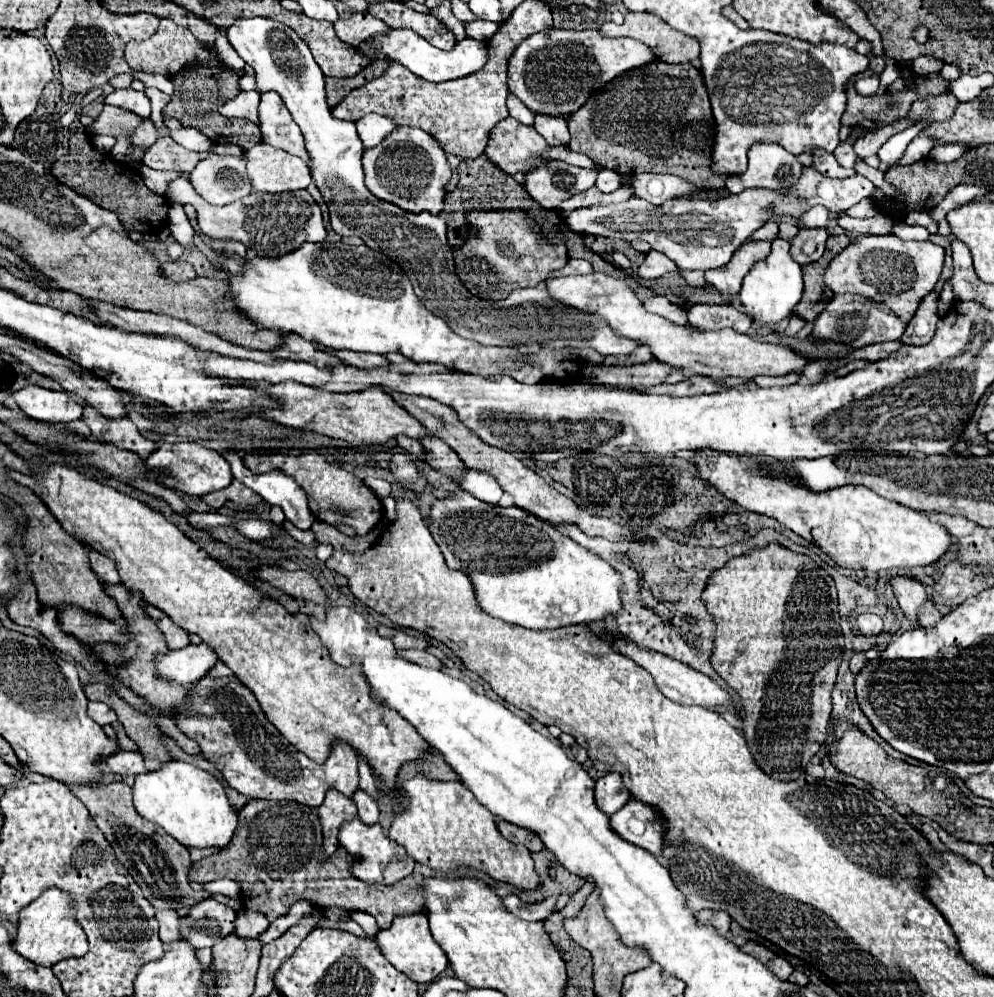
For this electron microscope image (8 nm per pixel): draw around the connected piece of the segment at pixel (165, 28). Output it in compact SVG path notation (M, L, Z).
M166 18L160 20L160 28L152 38L126 44L126 62L130 64L132 70L156 72L168 78L172 78L180 68L184 68L184 64L194 60L208 60L208 58L210 58L210 52L206 52L206 48L202 48L198 40L194 40L190 30L176 26L172 20L166 20Z

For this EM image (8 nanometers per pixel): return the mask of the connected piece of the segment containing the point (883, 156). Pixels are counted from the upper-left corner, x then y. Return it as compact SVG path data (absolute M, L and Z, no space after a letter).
M928 120L928 122L922 122L922 124L910 126L910 128L906 128L904 132L892 136L892 138L878 150L880 162L884 162L884 164L896 164L896 162L902 158L902 154L904 154L906 146L910 144L910 140L912 140L922 128L926 128L926 126L930 126L930 124L932 124L932 122Z

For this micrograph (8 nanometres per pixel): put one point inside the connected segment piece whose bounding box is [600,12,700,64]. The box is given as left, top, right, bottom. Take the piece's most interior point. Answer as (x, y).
(669, 45)

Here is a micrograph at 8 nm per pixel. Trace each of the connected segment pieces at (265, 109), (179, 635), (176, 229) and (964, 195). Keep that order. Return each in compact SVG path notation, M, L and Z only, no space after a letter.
M266 92L258 104L260 130L266 144L274 148L282 148L288 154L294 154L306 160L306 148L302 140L300 128L294 124L290 112L282 104L282 98L276 92Z
M146 606L146 614L156 622L158 630L164 634L166 644L168 644L170 650L180 650L180 648L186 648L186 646L190 644L188 632L182 630L182 628L178 628L164 612L160 612L160 610L154 608L154 606Z
M172 202L170 204L170 210L168 210L168 226L170 226L170 232L172 236L184 244L186 248L192 246L192 240L194 240L194 230L184 214L184 206L182 204L176 204Z
M958 184L958 186L954 186L954 188L944 196L944 200L930 212L930 216L932 216L936 222L940 222L940 220L946 218L946 214L948 214L952 208L956 208L956 206L968 202L968 200L976 200L976 194L970 194L970 188L966 188L966 184Z

